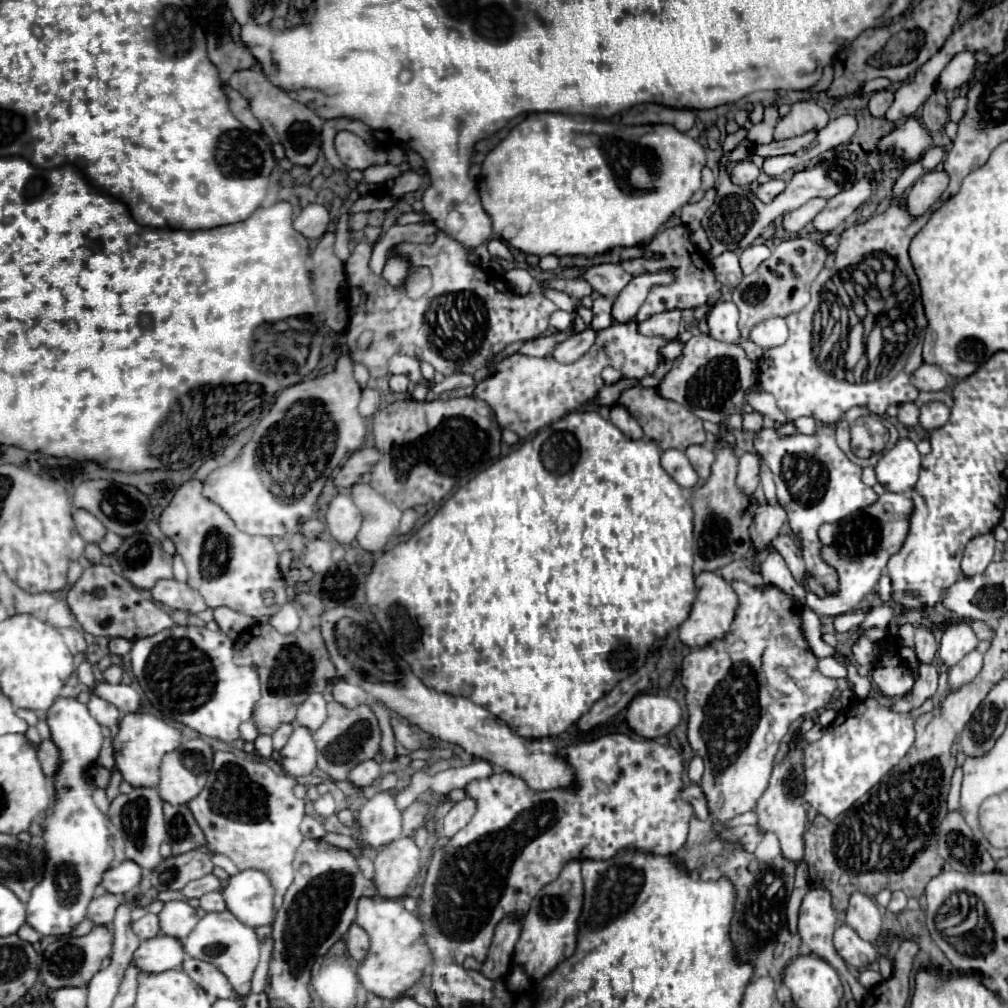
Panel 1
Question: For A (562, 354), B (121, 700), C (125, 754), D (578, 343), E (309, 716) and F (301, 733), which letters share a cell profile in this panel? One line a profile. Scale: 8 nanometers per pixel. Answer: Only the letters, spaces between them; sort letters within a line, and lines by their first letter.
A D
B
C
E
F

